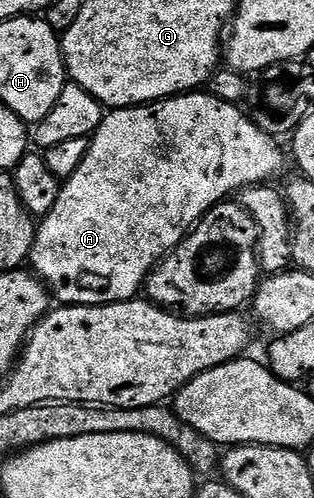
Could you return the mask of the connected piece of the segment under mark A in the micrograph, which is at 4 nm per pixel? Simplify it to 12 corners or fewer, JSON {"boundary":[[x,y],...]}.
{"boundary":[[239,104],[103,114],[37,224],[59,304],[128,303],[288,155]]}

